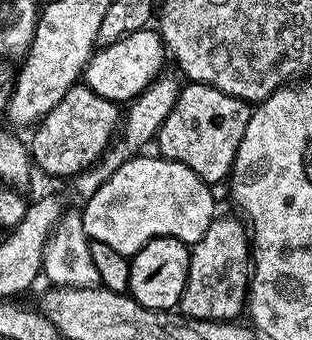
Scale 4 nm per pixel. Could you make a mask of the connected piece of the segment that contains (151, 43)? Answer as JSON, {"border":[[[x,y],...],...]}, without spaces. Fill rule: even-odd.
{"border":[[[153,28],[136,30],[118,42],[100,47],[85,65],[83,82],[113,103],[128,104],[156,81],[164,62],[167,62],[167,51],[160,33]]]}

